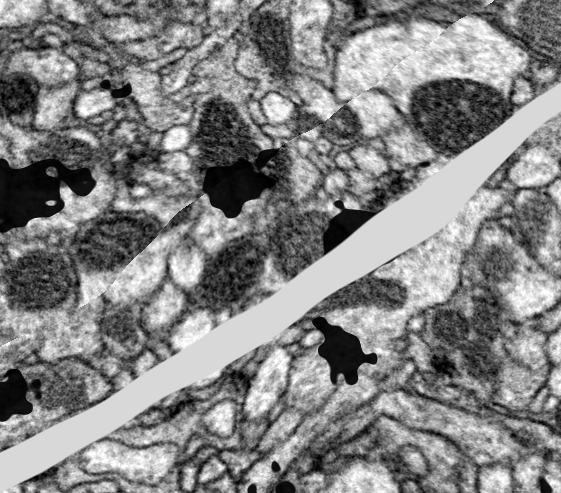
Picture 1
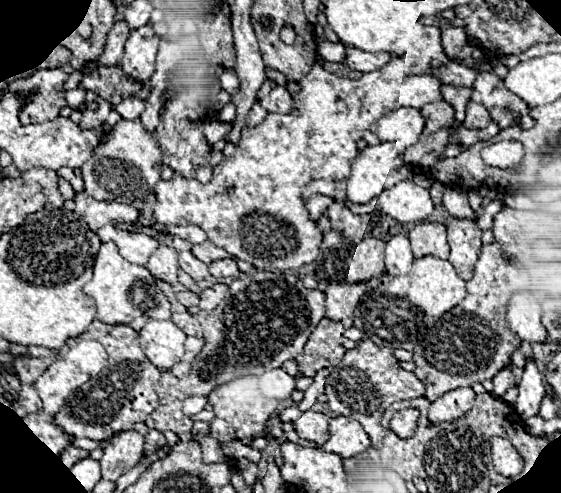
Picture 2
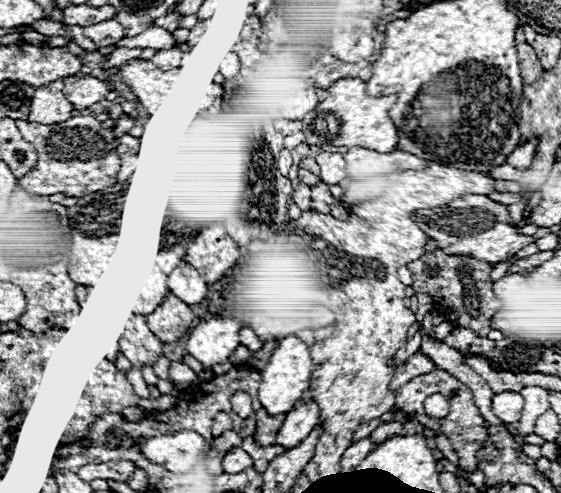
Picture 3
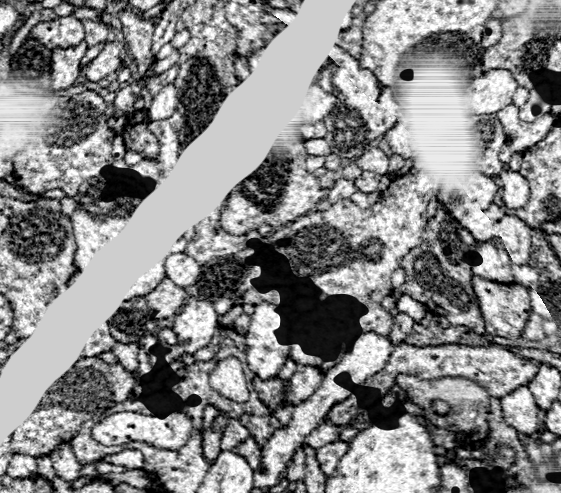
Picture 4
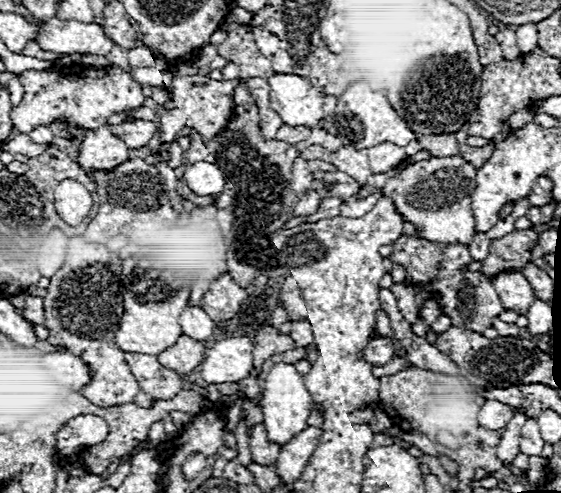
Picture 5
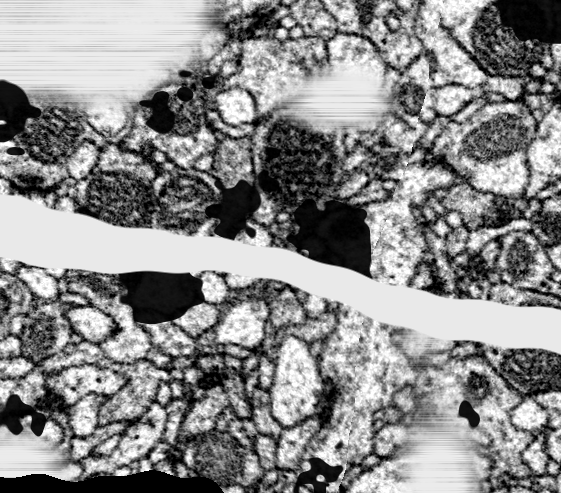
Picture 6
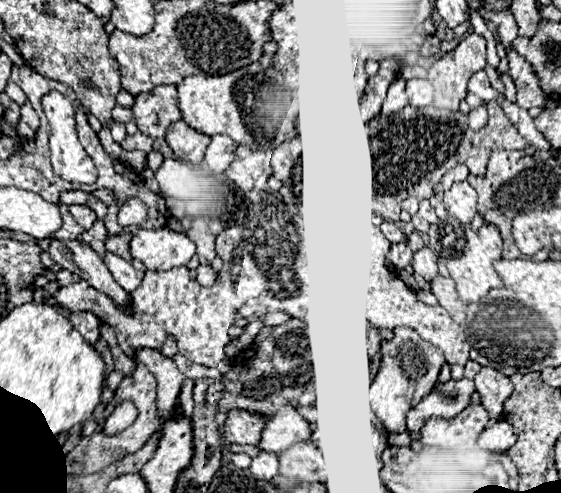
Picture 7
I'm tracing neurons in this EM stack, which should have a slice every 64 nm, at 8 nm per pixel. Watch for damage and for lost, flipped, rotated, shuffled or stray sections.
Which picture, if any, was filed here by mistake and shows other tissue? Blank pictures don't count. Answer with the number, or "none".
none

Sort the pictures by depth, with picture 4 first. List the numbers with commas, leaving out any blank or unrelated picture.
4, 1, 7, 3, 2, 5, 6

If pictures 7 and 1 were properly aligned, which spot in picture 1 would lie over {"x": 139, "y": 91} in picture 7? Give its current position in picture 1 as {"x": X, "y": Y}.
{"x": 101, "y": 347}

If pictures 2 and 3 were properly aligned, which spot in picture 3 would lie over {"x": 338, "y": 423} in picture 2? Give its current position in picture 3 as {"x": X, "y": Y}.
{"x": 68, "y": 113}

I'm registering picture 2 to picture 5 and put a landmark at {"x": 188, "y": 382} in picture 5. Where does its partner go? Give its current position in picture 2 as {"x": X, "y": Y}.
{"x": 445, "y": 214}

